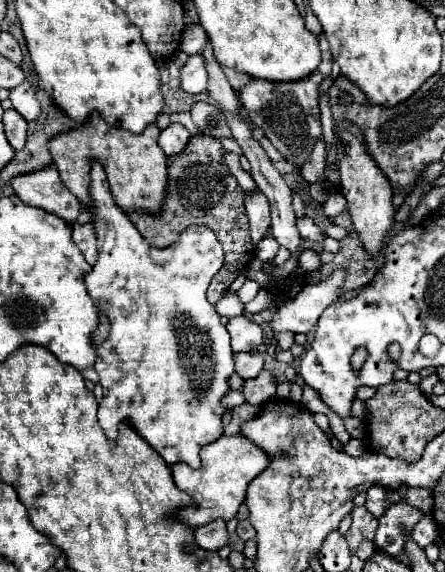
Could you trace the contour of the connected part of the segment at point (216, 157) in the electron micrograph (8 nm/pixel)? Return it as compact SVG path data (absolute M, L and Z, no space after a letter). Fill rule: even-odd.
M204 134L192 136L188 146L184 148L184 152L168 158L170 180L168 180L168 188L166 188L164 212L156 218L140 214L140 212L130 214L130 220L134 222L138 232L154 248L166 248L166 246L174 244L178 240L178 236L192 224L202 224L218 236L226 258L224 258L224 266L220 268L218 276L214 276L214 282L210 282L210 288L208 288L210 304L216 304L226 294L230 284L240 274L244 274L246 264L250 264L256 254L256 246L252 244L250 230L248 230L248 216L246 216L246 210L242 204L244 190L238 186L236 178L230 174L228 166L224 164L224 160L222 160L224 152L226 150L222 148L220 140L216 140L212 136L204 136Z

